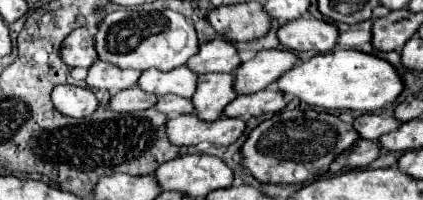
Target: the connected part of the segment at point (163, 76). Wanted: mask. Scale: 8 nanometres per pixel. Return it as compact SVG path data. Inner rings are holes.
M183 65L167 73L159 69L147 69L141 73L141 79L137 81L137 85L145 89L147 93L155 93L159 97L167 93L175 93L175 95L191 99L197 89L197 79L199 75L191 71L187 65Z

